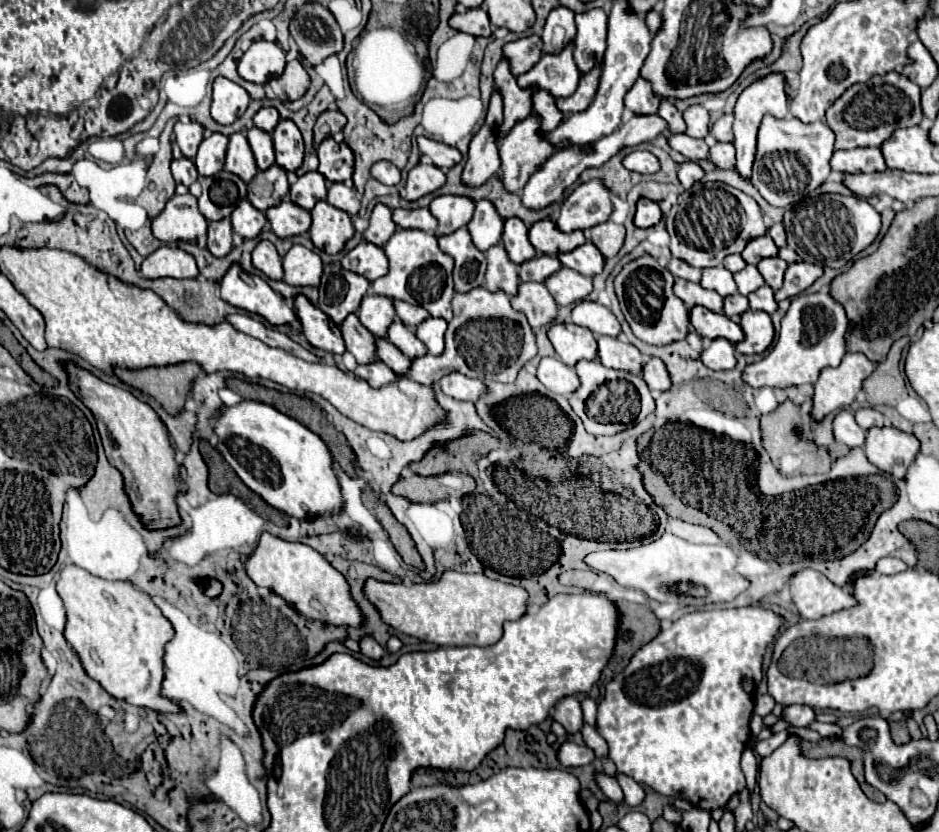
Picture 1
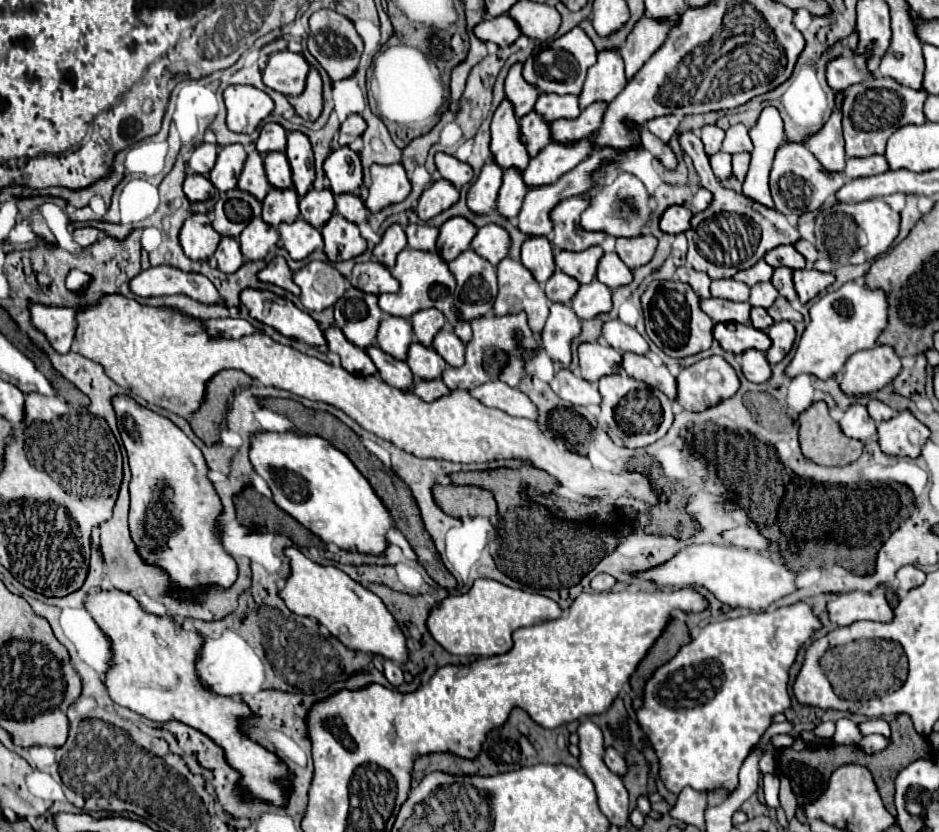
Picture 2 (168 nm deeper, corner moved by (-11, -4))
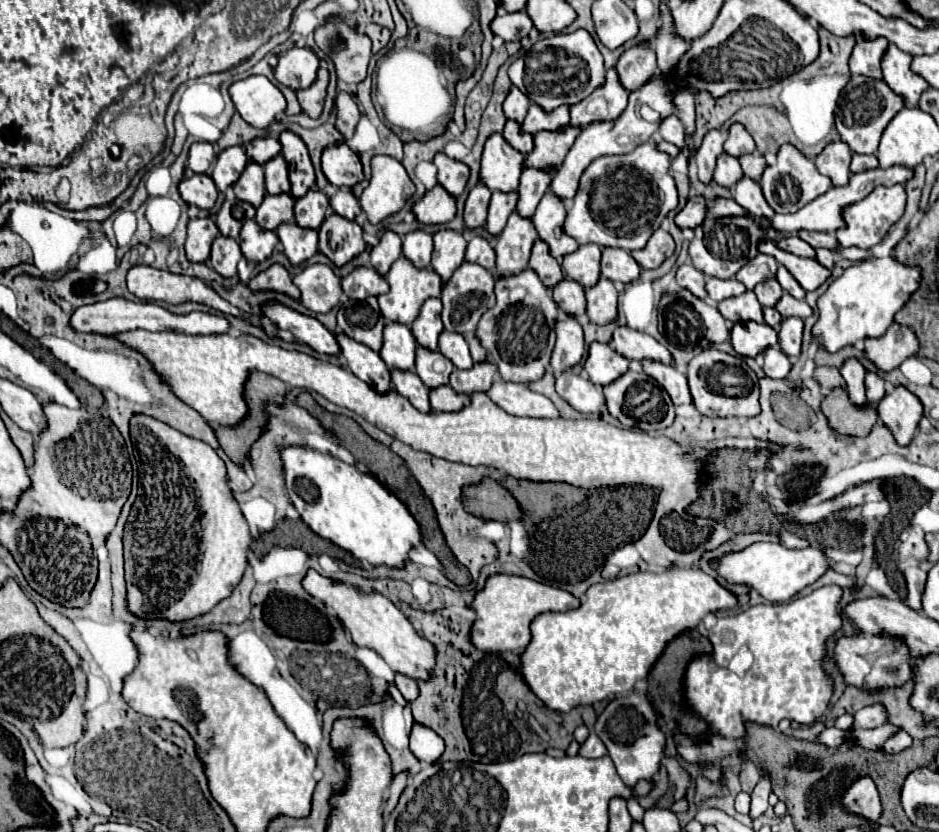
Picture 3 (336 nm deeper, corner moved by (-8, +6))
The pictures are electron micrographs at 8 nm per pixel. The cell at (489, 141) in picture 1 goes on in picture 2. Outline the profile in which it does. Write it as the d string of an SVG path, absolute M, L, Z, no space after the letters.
M490 160L488 164L484 164L478 180L470 186L468 208L480 216L490 214L496 208L500 184L502 184L502 170L494 160Z

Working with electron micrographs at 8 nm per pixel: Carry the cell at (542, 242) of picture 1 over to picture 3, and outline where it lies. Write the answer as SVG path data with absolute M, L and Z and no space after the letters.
M583 244L565 256L561 266L567 278L583 284L583 288L589 288L599 280L599 258L601 248L597 244Z

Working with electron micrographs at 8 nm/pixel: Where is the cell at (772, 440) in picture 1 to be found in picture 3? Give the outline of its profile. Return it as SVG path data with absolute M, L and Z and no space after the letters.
M833 388L821 402L821 412L827 416L829 426L845 436L867 436L877 420L877 412L871 406L855 408L841 388Z

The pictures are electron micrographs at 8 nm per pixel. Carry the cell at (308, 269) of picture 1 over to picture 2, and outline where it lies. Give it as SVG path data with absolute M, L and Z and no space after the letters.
M320 260L306 264L302 270L294 272L294 282L300 286L300 302L306 310L322 312L346 292L346 278L332 266Z

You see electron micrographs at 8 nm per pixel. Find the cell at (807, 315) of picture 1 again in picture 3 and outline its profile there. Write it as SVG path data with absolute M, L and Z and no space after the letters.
M895 258L863 260L849 266L837 280L833 280L823 296L817 300L819 320L811 330L811 338L827 352L837 352L845 346L857 344L863 338L879 338L893 324L895 312L907 302L907 296L919 286L919 268L899 264Z

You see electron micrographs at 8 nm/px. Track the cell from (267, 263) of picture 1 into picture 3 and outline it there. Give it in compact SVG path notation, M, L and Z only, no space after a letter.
M271 264L267 270L259 272L255 278L251 278L249 286L253 290L277 290L277 292L285 292L293 298L299 298L299 288L291 282L289 272L281 266L281 264Z

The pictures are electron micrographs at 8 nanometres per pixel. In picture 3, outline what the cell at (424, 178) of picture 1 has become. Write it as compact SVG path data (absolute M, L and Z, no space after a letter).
M437 184L413 204L413 212L423 224L445 224L455 216L455 198Z

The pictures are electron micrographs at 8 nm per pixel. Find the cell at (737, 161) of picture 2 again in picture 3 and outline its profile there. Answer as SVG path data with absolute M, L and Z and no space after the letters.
M755 152L755 154L743 154L739 156L739 164L743 168L745 176L751 176L753 180L759 180L763 174L763 168L767 166L767 160L763 154Z

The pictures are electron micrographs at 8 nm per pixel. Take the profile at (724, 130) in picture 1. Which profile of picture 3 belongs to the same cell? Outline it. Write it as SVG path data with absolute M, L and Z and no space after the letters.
M735 122L729 126L729 138L725 140L725 152L735 158L755 152L755 142L751 140L751 134L743 128L743 124Z

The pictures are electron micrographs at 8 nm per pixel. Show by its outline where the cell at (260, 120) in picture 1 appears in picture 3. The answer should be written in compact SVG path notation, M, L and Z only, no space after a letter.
M255 138L249 144L245 144L245 152L249 160L257 164L265 164L267 160L271 160L281 152L281 144L277 138Z

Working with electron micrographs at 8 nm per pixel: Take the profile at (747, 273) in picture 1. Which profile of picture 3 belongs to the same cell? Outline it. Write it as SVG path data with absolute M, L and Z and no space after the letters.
M771 278L767 282L757 284L753 288L753 292L755 292L755 296L757 296L757 300L759 300L761 306L775 306L777 300L779 300L779 296L783 294L783 288L779 286L779 282L775 278Z

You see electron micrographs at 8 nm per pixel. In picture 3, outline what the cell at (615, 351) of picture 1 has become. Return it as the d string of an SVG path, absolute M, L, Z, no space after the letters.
M641 360L641 368L647 376L655 378L667 390L673 404L691 404L687 378L677 372L671 364L663 364L657 360Z

